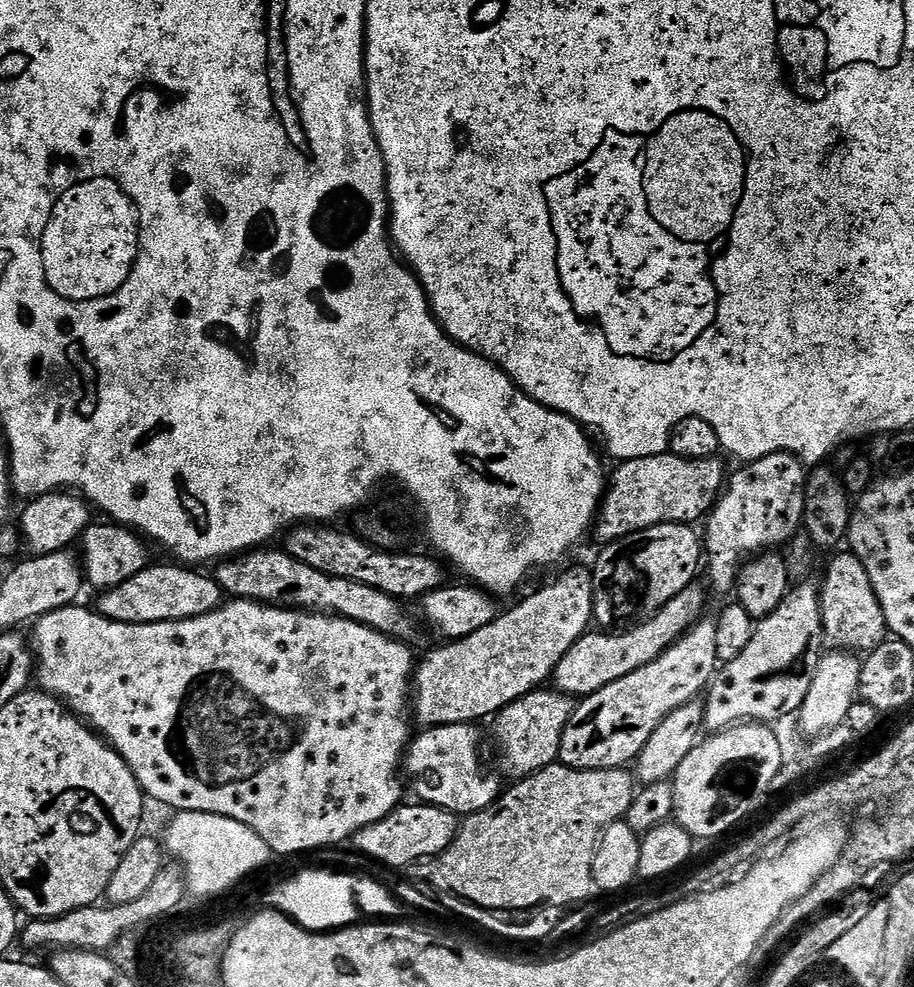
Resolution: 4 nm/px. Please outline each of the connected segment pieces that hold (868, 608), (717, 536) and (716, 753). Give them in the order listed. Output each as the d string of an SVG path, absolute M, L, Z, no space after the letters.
M840 550L836 554L824 572L824 584L819 585L822 626L827 647L853 654L873 652L889 635L878 594L874 594L866 566L862 566L862 562L851 550Z
M775 452L761 460L753 460L740 466L736 473L727 477L726 487L706 516L708 525L702 528L702 548L706 556L707 583L720 592L731 593L736 587L736 577L742 565L753 554L776 550L787 544L793 535L801 531L804 523L803 500L806 481L805 465L791 452Z
M741 722L701 739L686 754L670 783L674 790L674 820L697 841L728 832L769 799L770 782L785 760L773 729L764 722Z

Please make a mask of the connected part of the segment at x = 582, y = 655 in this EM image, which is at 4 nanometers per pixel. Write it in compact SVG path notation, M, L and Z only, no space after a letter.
M694 582L675 596L657 616L637 623L627 630L609 634L604 630L589 630L566 650L566 658L558 662L554 673L554 688L573 698L583 698L602 690L602 686L610 686L610 682L618 682L618 678L626 678L626 674L634 674L634 670L642 670L654 658L658 658L676 640L682 639L685 632L705 615L704 603L708 596L704 593L705 585Z

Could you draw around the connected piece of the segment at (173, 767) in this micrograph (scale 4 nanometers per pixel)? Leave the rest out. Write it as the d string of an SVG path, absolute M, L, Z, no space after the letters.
M229 599L227 602L215 608L210 614L202 614L193 620L167 620L157 624L127 624L126 622L114 622L110 618L101 616L99 611L88 608L73 606L54 610L50 614L39 617L35 621L36 629L30 632L30 647L34 653L34 676L39 687L43 691L53 695L57 700L63 700L89 728L95 730L107 743L112 745L112 749L128 763L130 770L135 774L140 789L144 791L145 797L149 801L157 800L160 804L172 808L176 812L205 812L206 814L218 814L226 818L234 818L242 822L242 826L250 826L262 842L266 842L269 853L280 856L292 856L295 852L312 852L315 848L328 848L331 844L340 844L343 840L351 841L357 832L361 832L366 826L374 822L386 819L395 808L401 807L400 784L396 781L396 772L401 771L404 763L404 753L407 752L410 741L413 739L414 731L408 725L410 720L410 693L414 688L414 659L407 643L394 640L391 636L383 636L380 632L368 628L365 624L359 624L353 620L347 620L335 614L325 614L323 612L309 612L307 610L297 610L295 608L275 608L273 604L260 604L256 600Z

